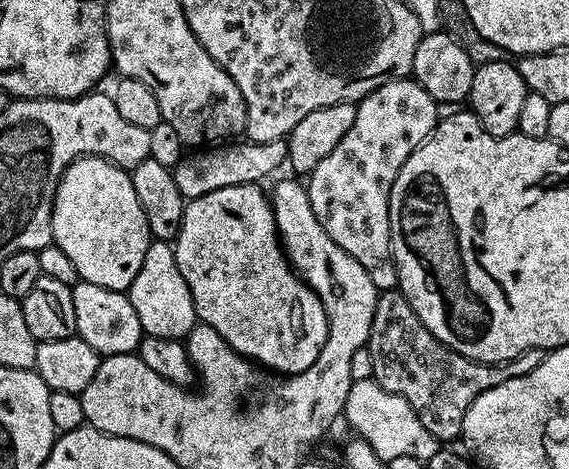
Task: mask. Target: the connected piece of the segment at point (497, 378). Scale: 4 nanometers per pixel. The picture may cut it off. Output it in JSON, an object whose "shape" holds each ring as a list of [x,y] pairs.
{"shape":[[[397,289],[382,291],[378,294],[375,305],[375,321],[371,321],[371,333],[367,346],[371,361],[374,363],[373,380],[379,385],[383,385],[383,389],[387,389],[389,393],[403,397],[403,401],[407,401],[407,405],[411,405],[411,409],[415,409],[419,421],[423,421],[423,427],[438,441],[456,440],[460,436],[463,417],[475,401],[475,397],[479,397],[479,393],[483,393],[495,385],[503,385],[503,381],[511,381],[511,377],[523,377],[523,373],[531,373],[531,369],[535,369],[541,364],[547,354],[543,349],[527,349],[527,353],[519,353],[519,357],[506,363],[480,363],[474,359],[463,357],[447,345],[443,345],[443,341],[435,338],[431,329],[427,329],[427,325],[423,325],[419,321],[415,309],[411,309],[407,297],[403,297],[400,290]]]}

